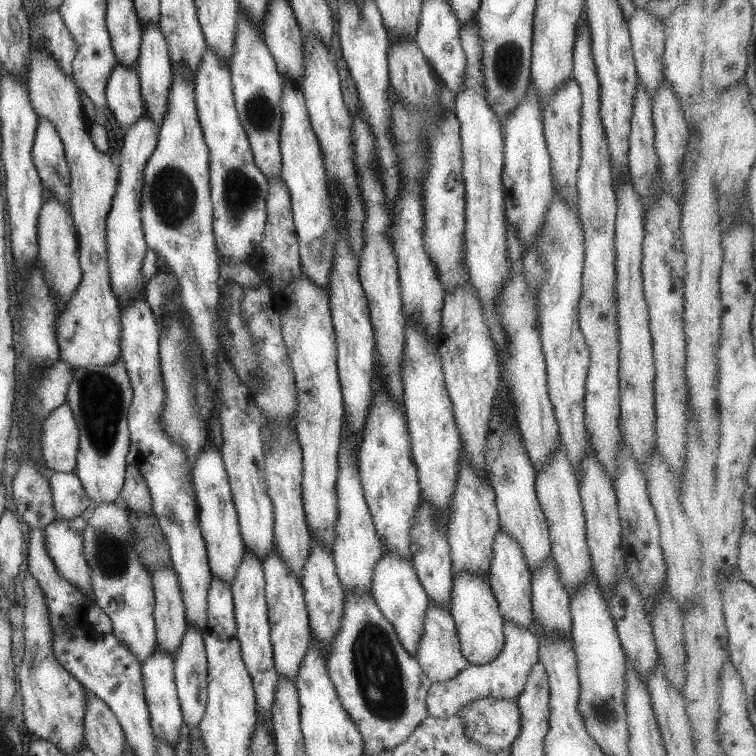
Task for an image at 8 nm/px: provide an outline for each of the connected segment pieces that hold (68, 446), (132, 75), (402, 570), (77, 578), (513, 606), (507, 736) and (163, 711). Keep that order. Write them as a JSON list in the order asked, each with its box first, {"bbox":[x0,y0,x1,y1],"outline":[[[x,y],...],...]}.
[{"bbox":[39,404,78,472],"outline":[[[59,404],[42,422],[39,445],[50,472],[72,472],[78,448],[77,424],[67,404]]]},{"bbox":[105,62,143,129],"outline":[[[115,62],[105,88],[107,108],[121,129],[127,129],[143,113],[139,76],[134,66]]]},{"bbox":[369,545,427,657],"outline":[[[381,545],[381,558],[375,562],[375,568],[371,572],[371,585],[369,586],[371,596],[381,610],[387,622],[395,628],[395,633],[401,646],[409,652],[409,656],[415,657],[415,646],[421,638],[423,618],[427,610],[427,594],[415,574],[415,568],[410,558],[397,558],[395,552],[383,548]]]},{"bbox":[43,516,91,604],"outline":[[[81,516],[71,520],[53,520],[43,528],[45,534],[45,548],[47,556],[53,560],[55,570],[61,578],[69,580],[81,590],[87,604],[91,604],[91,584],[89,584],[89,568],[83,560],[81,542],[85,520]]]},{"bbox":[487,528,533,627],"outline":[[[497,528],[493,544],[491,544],[491,562],[488,569],[487,582],[495,601],[499,602],[499,614],[503,620],[511,620],[517,626],[529,627],[529,622],[533,620],[531,609],[530,581],[532,573],[528,570],[525,554],[521,546],[515,542],[515,538],[507,536],[501,528]]]},{"bbox":[456,698,521,750],"outline":[[[481,698],[469,702],[456,716],[462,718],[465,738],[487,750],[511,747],[521,730],[521,712],[517,700]]]},{"bbox":[141,646,182,745],"outline":[[[155,646],[151,654],[147,654],[147,658],[143,660],[141,678],[143,679],[145,703],[147,705],[152,734],[157,734],[167,744],[174,745],[177,732],[179,732],[179,726],[181,726],[182,722],[182,712],[176,692],[173,659],[174,656],[163,652],[159,646]]]}]

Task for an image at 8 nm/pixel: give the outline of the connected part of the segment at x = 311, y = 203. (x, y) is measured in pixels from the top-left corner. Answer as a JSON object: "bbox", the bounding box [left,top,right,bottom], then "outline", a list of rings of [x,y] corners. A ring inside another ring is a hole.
{"bbox":[279,78,335,288],"outline":[[[282,78],[282,96],[279,102],[281,126],[279,126],[279,152],[281,154],[281,179],[290,195],[291,215],[297,238],[302,274],[319,288],[327,286],[327,274],[331,269],[331,254],[335,242],[335,226],[331,218],[331,198],[325,186],[325,170],[319,140],[311,129],[307,117],[305,98],[300,86],[293,86]]]}

